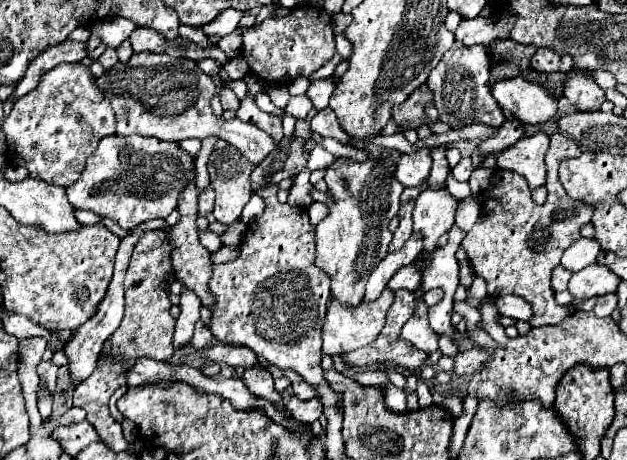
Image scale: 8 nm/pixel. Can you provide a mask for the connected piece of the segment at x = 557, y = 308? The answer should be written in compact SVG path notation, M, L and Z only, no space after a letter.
M561 132L551 136L547 150L549 196L543 206L531 202L531 190L523 176L509 170L495 170L489 186L479 194L481 212L485 216L477 220L463 240L475 274L483 276L487 282L487 292L495 298L503 294L517 294L525 298L533 308L533 316L529 320L533 328L559 324L573 312L573 308L555 302L551 270L561 262L561 254L581 238L579 230L583 224L591 222L593 210L567 196L561 182L555 178L555 164L561 164L565 158L579 156L581 152L581 146L573 138Z

